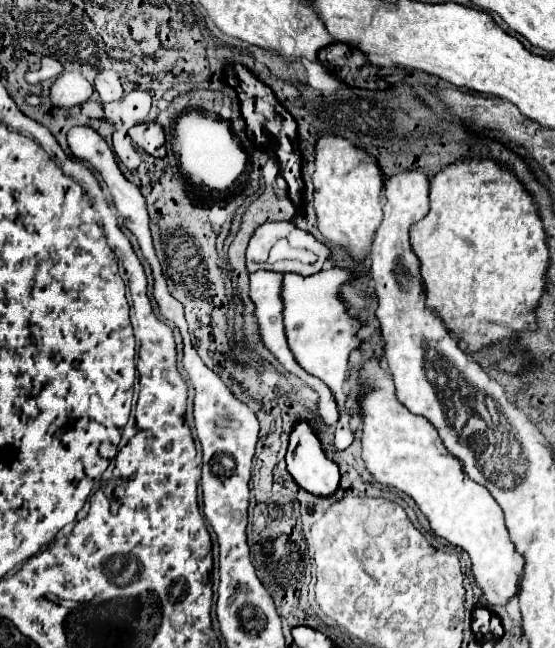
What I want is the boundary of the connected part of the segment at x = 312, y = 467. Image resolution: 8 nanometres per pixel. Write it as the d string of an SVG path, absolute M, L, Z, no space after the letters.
M304 421L290 433L286 465L298 487L316 497L330 497L340 487L338 465L324 455L318 437Z

